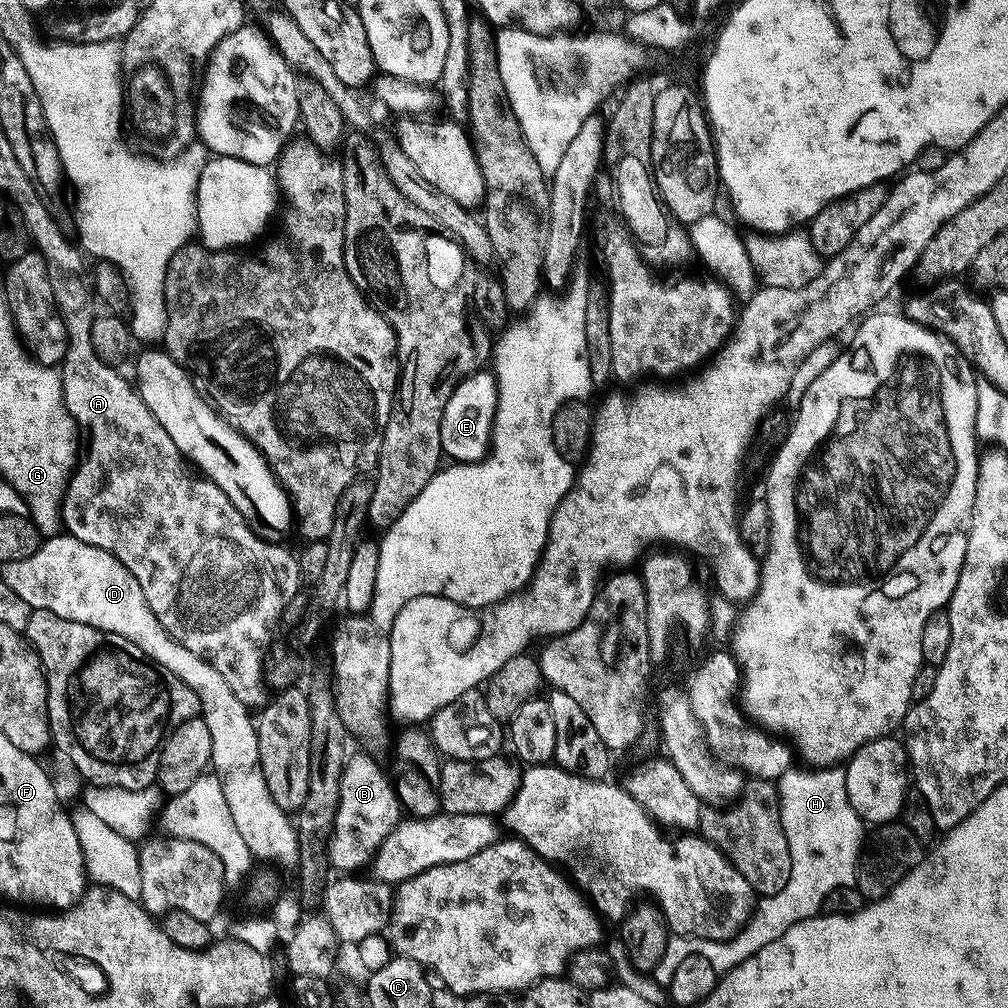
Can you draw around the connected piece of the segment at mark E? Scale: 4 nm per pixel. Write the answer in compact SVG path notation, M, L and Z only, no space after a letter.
M477 370L467 376L450 394L450 402L446 402L446 410L442 414L442 446L441 453L449 461L461 464L475 464L483 460L492 443L492 423L496 417L496 377L491 371Z

